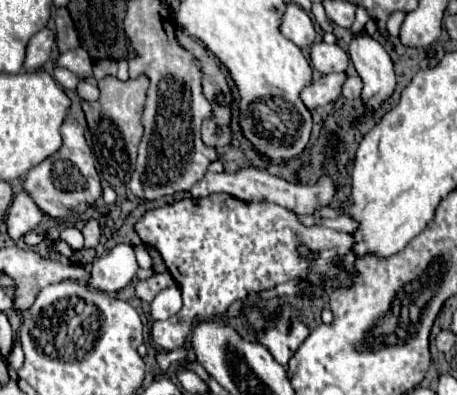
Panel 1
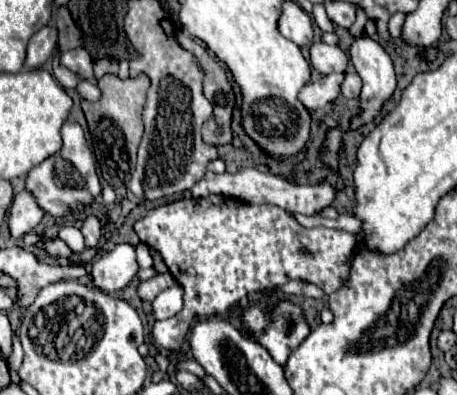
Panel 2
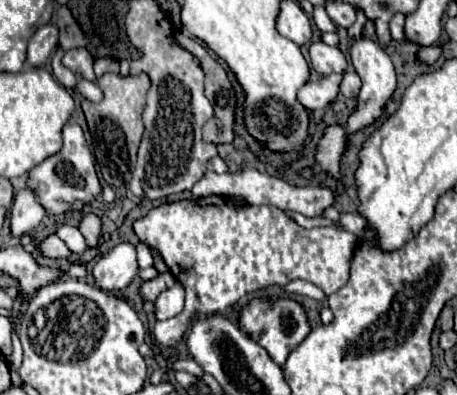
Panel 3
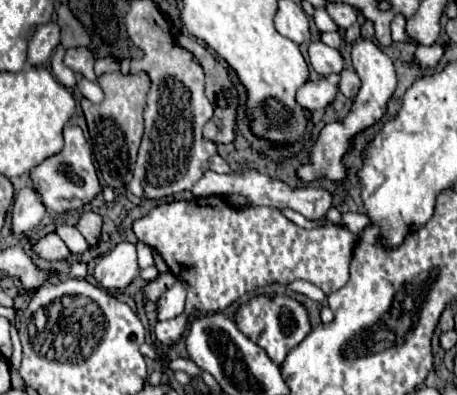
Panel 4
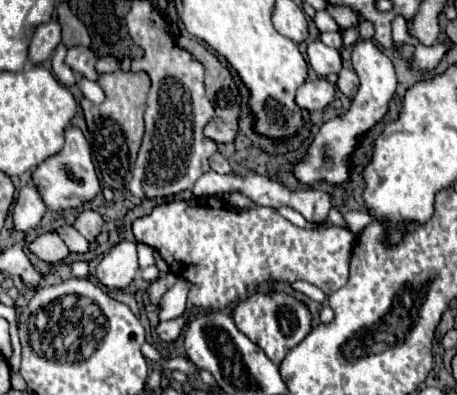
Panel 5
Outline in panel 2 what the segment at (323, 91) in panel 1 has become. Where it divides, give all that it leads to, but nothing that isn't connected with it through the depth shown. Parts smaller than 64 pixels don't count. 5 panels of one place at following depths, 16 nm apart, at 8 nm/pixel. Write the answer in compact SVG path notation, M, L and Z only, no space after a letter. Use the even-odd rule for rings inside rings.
M328 74L322 76L318 82L310 82L302 88L300 100L308 110L324 108L326 104L334 102L340 94L340 84L344 80L344 74Z

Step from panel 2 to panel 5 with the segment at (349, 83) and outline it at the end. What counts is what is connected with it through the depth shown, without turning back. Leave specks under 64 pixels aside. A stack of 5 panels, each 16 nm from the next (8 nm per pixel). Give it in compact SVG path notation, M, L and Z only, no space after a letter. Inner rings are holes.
M342 68L338 76L340 76L340 80L338 80L338 90L340 90L344 96L354 98L354 94L358 92L358 86L360 86L356 72L354 72L354 70L348 70L348 68Z

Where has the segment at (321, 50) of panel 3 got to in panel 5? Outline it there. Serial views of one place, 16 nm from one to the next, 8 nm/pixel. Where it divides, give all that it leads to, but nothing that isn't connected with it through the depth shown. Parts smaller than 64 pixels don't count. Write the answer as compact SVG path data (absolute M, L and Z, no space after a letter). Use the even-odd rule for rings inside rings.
M320 40L308 44L308 62L314 68L314 72L320 74L320 76L340 72L342 66L344 66L342 54L338 50L334 50L334 48L328 48Z

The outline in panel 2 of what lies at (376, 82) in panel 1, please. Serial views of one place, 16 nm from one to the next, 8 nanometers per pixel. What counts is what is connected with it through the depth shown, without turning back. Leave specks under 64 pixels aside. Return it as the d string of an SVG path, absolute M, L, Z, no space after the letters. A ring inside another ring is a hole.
M362 34L360 38L354 38L350 48L370 48L368 54L356 54L352 58L352 64L364 82L362 94L360 94L362 108L366 114L376 116L380 106L392 96L396 88L392 60L386 54L386 50L366 34Z

